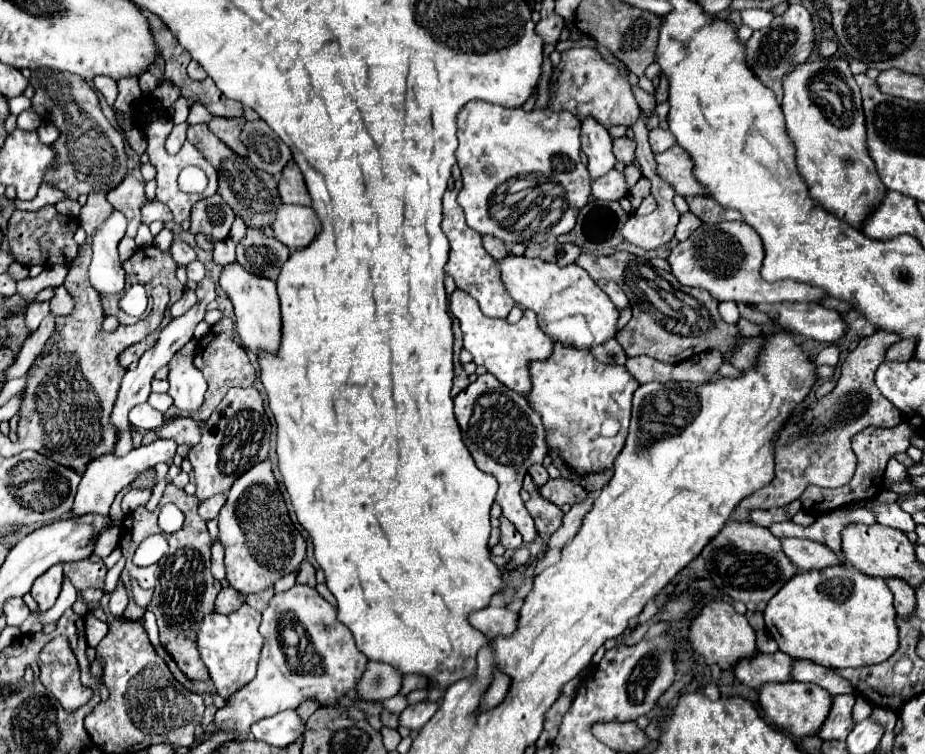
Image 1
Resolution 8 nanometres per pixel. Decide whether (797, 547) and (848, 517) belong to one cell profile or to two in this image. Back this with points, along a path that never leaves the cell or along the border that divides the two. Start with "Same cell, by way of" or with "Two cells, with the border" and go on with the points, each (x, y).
Two cells, with the border (780, 539), (782, 537), (808, 538), (822, 542), (831, 550), (841, 554)

